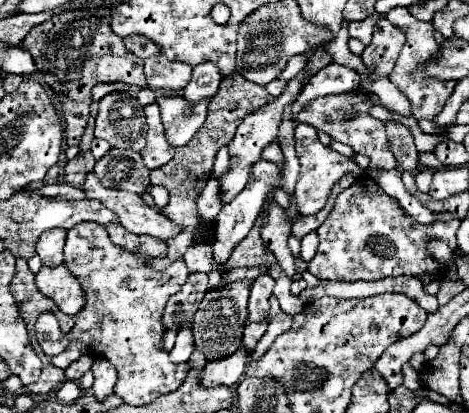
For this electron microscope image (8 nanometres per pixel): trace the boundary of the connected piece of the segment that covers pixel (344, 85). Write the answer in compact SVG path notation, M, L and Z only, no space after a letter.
M329 63L327 67L319 69L303 87L303 93L291 105L291 121L295 123L295 115L307 107L313 99L333 93L349 93L359 87L359 75L353 69L343 69L343 65Z

